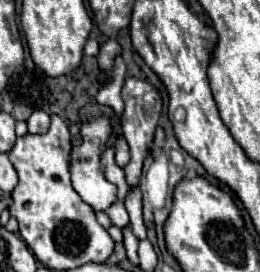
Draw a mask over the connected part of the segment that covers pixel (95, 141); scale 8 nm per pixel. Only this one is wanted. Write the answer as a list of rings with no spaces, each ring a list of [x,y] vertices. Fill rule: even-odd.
[[[101,115],[101,117],[85,119],[83,123],[79,123],[81,145],[71,147],[71,185],[79,193],[79,197],[87,205],[91,205],[91,209],[95,213],[107,211],[109,205],[117,203],[117,187],[103,177],[103,167],[101,167],[101,153],[103,153],[103,149],[107,149],[111,135],[113,135],[113,127],[111,127],[109,117]]]

